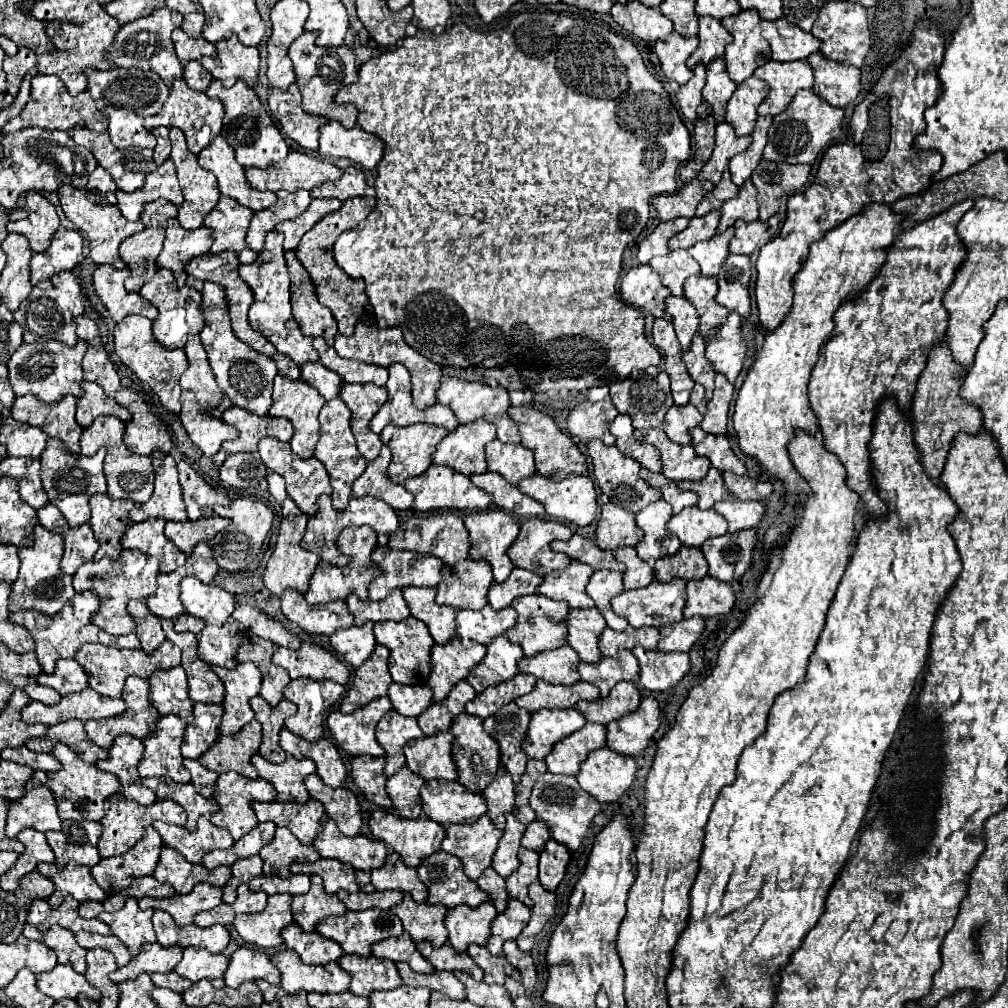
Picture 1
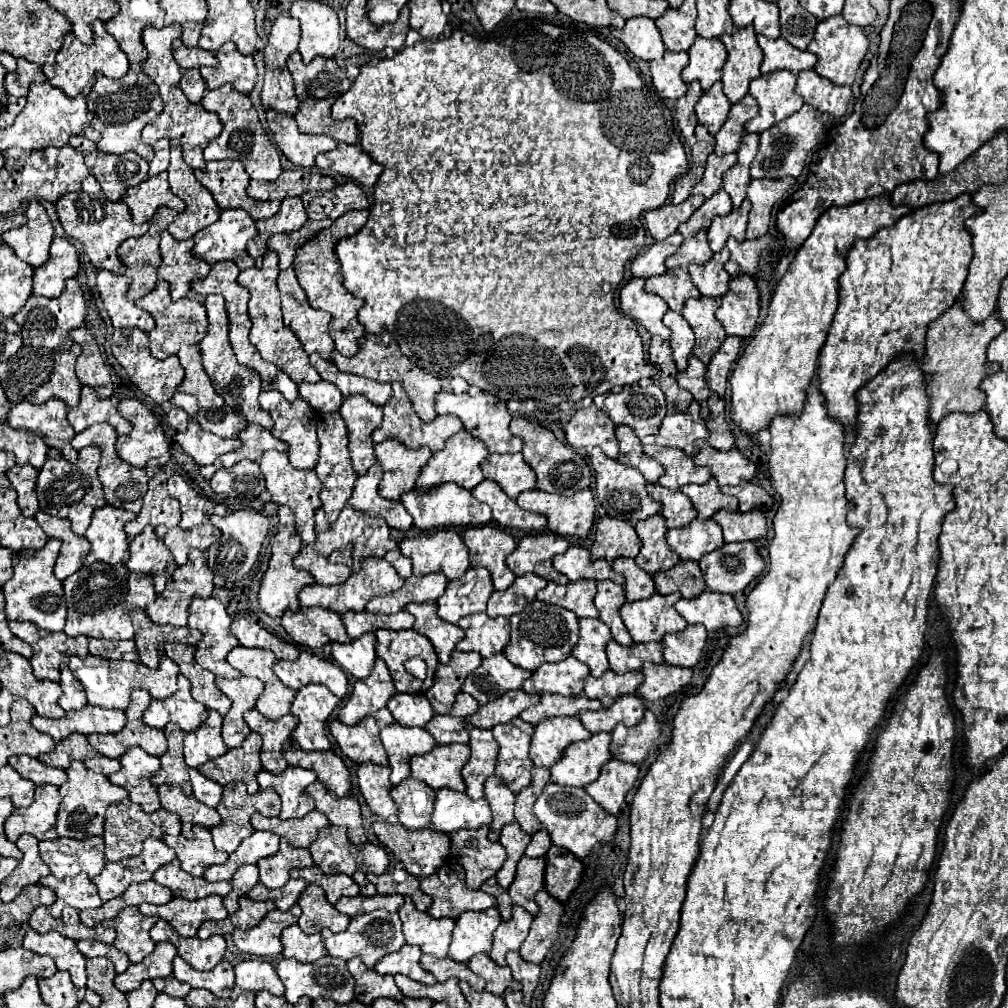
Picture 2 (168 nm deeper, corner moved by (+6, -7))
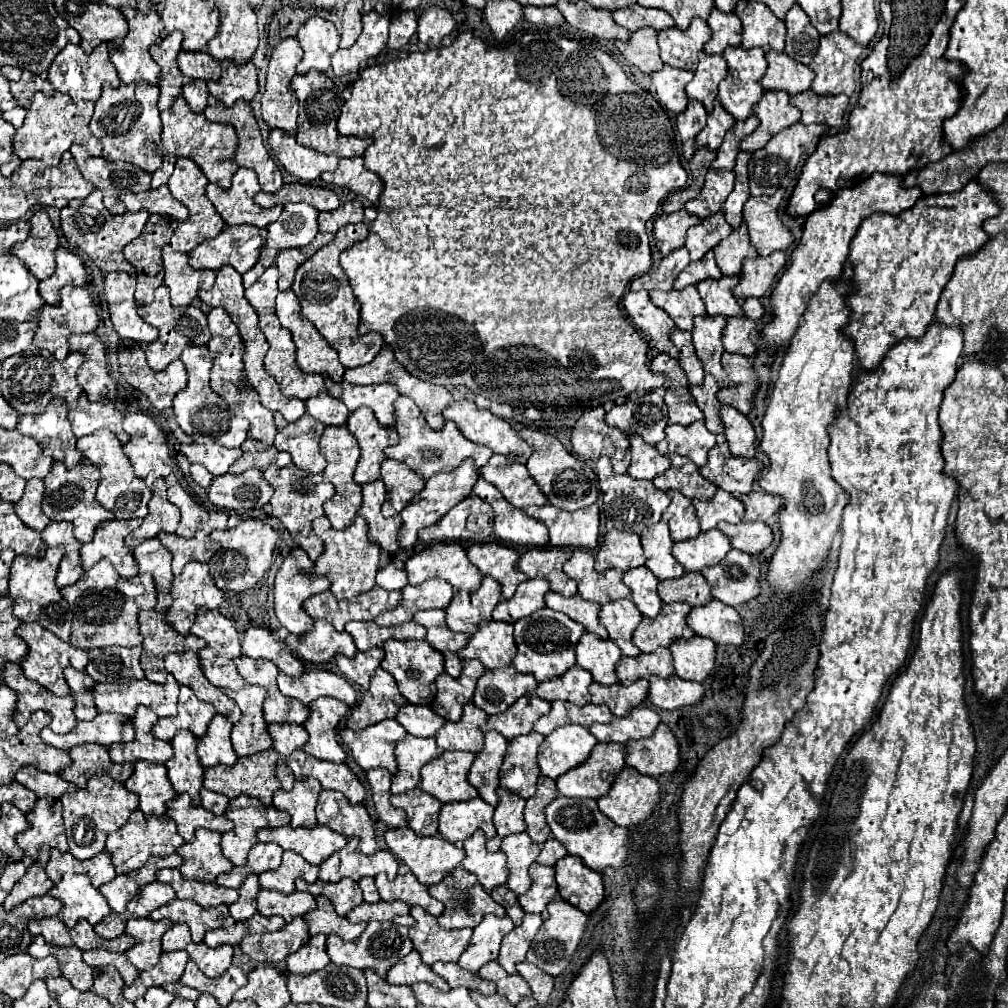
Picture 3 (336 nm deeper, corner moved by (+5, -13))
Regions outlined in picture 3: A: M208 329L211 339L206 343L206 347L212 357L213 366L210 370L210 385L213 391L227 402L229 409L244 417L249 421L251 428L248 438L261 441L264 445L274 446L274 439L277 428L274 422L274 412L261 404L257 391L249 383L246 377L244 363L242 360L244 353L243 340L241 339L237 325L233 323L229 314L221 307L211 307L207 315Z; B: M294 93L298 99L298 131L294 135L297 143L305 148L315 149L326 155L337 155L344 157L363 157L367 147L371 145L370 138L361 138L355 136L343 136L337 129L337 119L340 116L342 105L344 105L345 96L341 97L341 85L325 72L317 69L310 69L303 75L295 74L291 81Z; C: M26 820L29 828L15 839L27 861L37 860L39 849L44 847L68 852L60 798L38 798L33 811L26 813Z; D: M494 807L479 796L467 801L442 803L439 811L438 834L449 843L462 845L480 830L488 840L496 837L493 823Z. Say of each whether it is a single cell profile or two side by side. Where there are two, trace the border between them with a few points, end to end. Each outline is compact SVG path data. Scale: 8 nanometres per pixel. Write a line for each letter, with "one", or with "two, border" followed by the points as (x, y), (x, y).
A: one
B: one
C: one
D: one

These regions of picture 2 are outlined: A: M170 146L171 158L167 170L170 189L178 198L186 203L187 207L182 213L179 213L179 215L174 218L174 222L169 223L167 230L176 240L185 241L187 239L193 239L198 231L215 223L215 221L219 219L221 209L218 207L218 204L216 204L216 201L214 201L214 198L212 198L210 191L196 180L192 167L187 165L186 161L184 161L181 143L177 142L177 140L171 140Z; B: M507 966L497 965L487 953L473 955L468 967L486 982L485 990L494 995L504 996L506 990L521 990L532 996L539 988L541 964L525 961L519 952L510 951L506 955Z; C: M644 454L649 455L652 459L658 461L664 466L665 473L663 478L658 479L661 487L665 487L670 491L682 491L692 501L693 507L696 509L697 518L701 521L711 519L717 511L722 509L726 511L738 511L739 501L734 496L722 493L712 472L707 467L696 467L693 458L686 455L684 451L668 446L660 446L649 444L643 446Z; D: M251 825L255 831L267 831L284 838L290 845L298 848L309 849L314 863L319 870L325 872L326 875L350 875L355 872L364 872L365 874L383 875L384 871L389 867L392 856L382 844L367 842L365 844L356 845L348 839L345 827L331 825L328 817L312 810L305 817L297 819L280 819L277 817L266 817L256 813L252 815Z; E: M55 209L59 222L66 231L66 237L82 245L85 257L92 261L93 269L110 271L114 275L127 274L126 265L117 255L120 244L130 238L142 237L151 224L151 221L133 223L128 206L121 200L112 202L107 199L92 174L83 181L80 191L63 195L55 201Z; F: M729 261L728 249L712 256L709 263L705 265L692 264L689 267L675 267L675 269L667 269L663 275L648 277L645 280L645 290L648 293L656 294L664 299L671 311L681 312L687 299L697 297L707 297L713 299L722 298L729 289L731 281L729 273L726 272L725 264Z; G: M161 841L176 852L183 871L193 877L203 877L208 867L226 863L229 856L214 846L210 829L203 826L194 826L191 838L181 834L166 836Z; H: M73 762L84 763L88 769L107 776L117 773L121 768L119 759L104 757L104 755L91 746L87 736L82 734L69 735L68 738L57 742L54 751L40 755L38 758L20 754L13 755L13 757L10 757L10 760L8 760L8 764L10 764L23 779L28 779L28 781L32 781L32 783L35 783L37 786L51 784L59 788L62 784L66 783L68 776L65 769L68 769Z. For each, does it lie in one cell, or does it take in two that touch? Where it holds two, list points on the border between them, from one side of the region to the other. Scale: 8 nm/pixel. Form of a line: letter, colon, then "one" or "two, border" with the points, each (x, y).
A: one
B: two, border (506, 966), (522, 986), (521, 990)
C: two, border (712, 476), (701, 484), (684, 484), (678, 490)
D: two, border (330, 825), (324, 827), (319, 832), (309, 848)
E: one
F: two, border (687, 268), (693, 284), (701, 295)
G: one
H: two, border (36, 758), (46, 764), (64, 770)

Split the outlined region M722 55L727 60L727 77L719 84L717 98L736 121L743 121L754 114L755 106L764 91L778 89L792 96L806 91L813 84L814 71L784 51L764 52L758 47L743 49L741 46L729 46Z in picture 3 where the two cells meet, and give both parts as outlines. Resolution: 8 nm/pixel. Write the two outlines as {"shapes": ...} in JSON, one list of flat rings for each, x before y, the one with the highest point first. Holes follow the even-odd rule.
{"shapes":[[[729,46,722,55,727,60,727,77,719,84,717,98,736,121,743,121,754,114,755,106,763,96,760,79,768,67,766,52,758,47,743,49,741,46]],[[768,51,766,60,768,67,760,79,764,91,778,89,792,96,806,91,813,84,814,71,784,51]]]}

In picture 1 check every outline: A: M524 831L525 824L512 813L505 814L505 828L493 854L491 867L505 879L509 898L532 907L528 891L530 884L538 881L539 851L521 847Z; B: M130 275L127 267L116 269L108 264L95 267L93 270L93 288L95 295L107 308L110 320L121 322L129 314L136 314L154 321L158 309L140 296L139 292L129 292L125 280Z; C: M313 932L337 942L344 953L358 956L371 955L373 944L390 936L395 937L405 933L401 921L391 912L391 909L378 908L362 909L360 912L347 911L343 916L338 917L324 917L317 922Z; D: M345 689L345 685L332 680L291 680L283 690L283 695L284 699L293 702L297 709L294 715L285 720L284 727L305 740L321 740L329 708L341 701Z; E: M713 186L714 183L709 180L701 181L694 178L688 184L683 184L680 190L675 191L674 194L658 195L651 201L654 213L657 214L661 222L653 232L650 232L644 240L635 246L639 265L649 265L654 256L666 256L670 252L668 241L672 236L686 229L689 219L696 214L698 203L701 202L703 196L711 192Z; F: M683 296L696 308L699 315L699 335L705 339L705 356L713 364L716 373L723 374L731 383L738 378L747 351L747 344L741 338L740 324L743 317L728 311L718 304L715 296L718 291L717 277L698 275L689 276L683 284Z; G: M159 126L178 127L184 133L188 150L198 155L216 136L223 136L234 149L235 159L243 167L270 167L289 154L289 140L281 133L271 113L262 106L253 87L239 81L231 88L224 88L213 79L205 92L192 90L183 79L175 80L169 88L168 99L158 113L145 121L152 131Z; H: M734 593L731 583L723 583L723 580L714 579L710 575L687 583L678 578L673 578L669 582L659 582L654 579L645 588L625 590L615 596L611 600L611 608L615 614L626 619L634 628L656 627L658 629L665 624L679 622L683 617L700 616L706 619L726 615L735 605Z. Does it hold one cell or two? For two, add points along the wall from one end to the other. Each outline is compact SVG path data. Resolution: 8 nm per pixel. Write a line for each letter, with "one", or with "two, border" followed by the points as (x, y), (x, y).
A: two, border (520, 846), (517, 854), (518, 865), (505, 879)
B: one
C: one
D: one
E: two, border (688, 219), (684, 216), (679, 216), (661, 221)
F: two, border (729, 311), (719, 323), (716, 332), (710, 338), (705, 339)
G: two, border (204, 93), (215, 97), (223, 106), (221, 134)
H: two, border (687, 583), (685, 602), (682, 608), (683, 616)

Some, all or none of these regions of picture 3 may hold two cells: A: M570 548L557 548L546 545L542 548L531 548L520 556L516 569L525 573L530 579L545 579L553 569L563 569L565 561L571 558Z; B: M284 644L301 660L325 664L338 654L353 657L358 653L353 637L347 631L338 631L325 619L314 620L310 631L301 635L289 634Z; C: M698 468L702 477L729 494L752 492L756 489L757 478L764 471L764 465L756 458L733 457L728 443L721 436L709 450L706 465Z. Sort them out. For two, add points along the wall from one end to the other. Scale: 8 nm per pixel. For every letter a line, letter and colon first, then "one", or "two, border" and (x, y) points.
A: one
B: one
C: one

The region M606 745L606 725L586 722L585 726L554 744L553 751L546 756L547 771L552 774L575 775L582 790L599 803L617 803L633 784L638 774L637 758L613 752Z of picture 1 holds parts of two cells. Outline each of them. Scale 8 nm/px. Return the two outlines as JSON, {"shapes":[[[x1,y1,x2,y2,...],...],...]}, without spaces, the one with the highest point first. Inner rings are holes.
{"shapes":[[[586,722,585,726,554,744,553,751,546,756,547,771,552,774,577,775,582,762,590,752,606,745,606,725]],[[604,747,589,753,575,778,599,803,613,804,629,790,636,774,637,758]]]}

